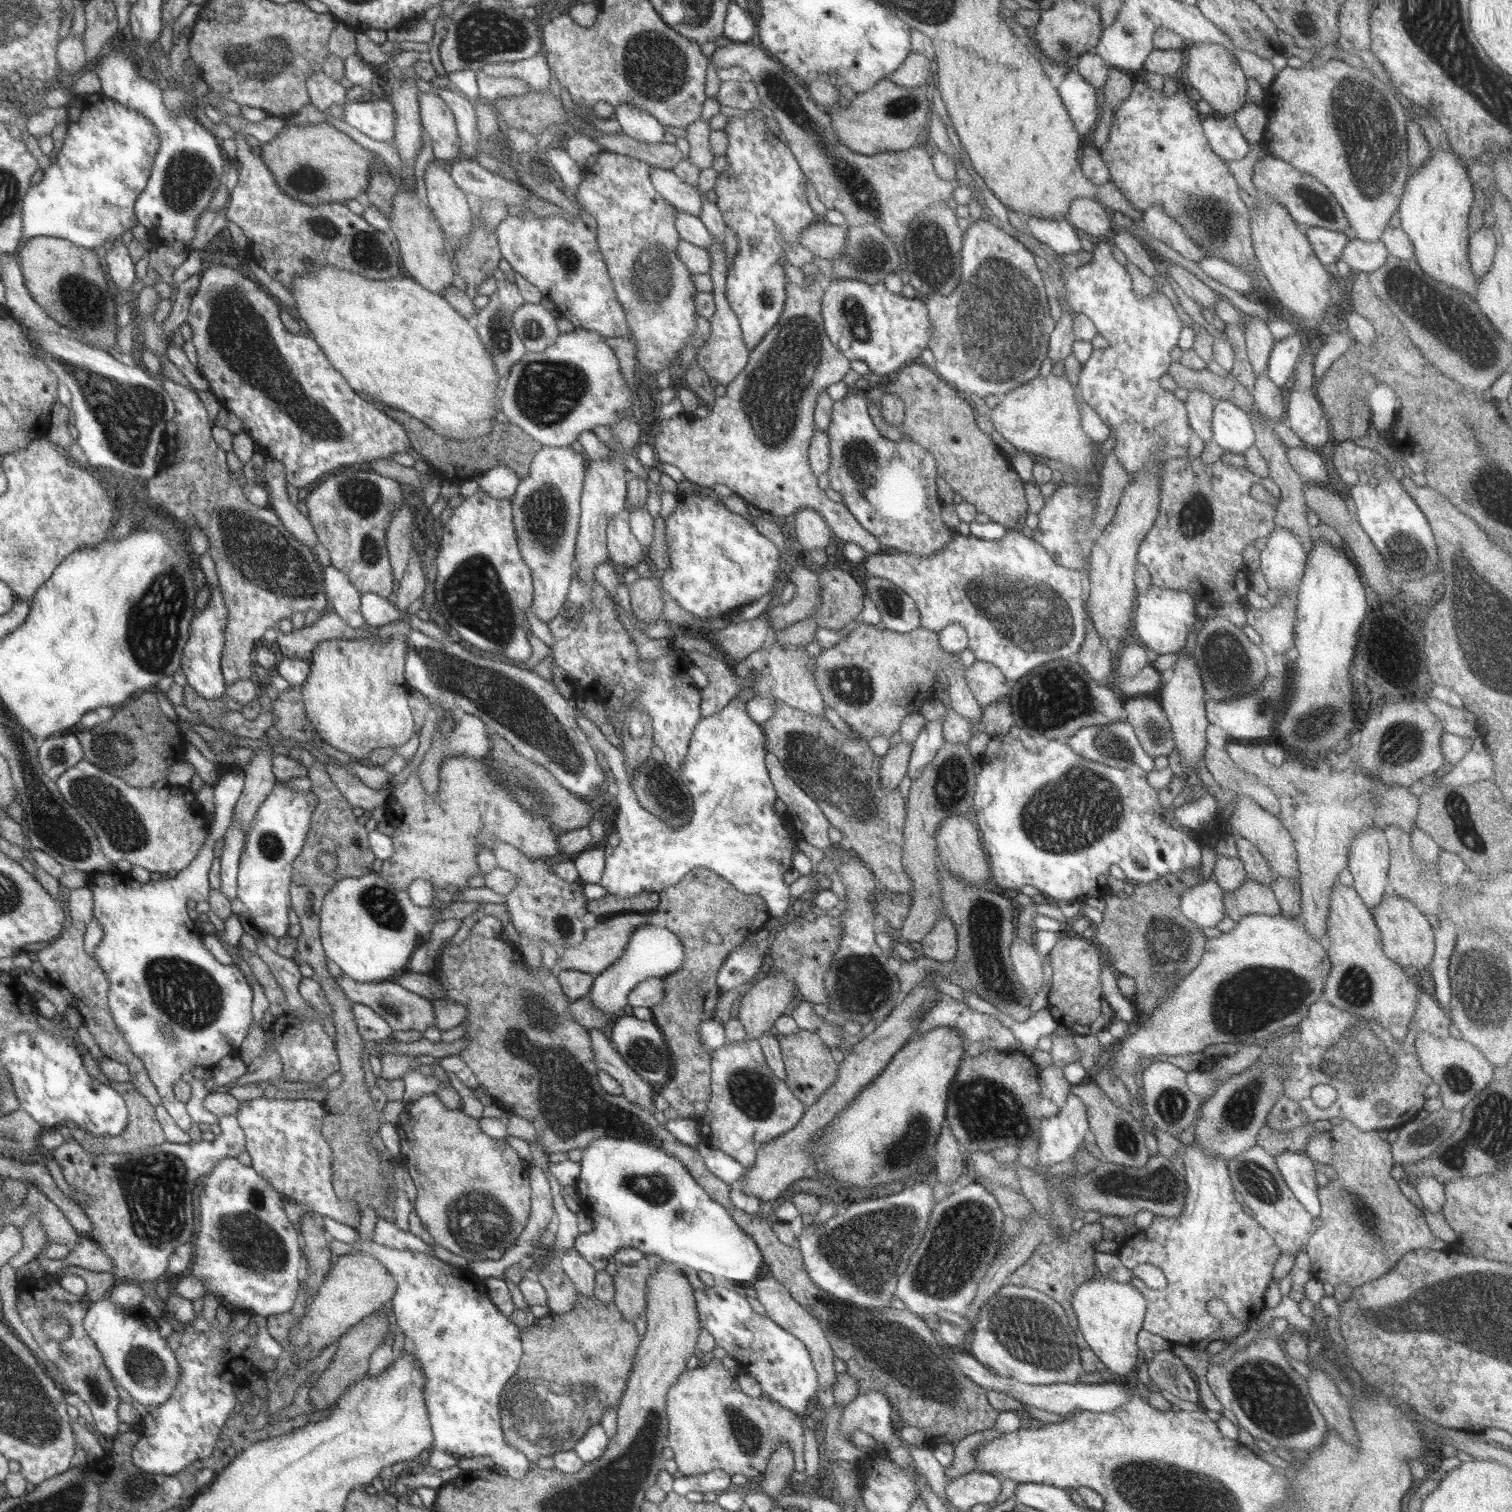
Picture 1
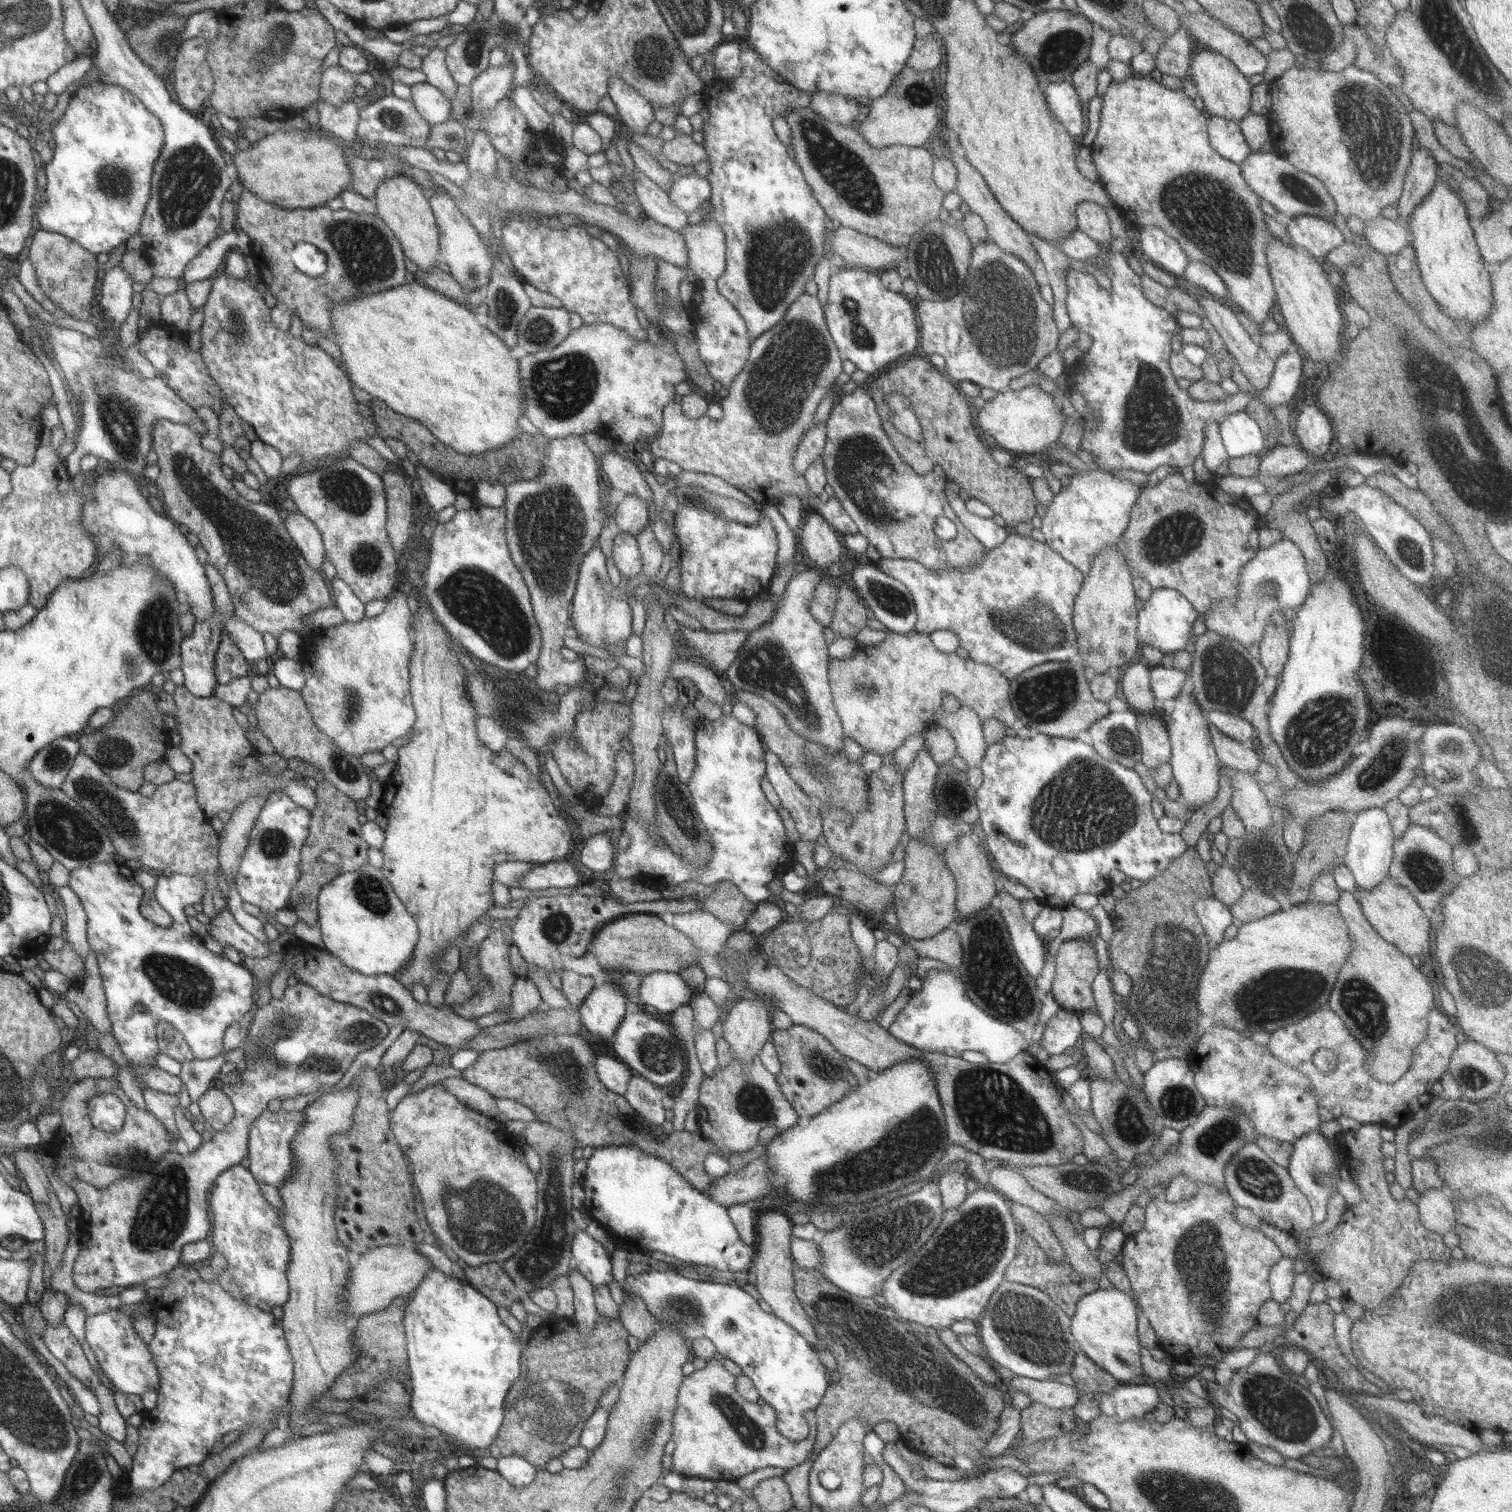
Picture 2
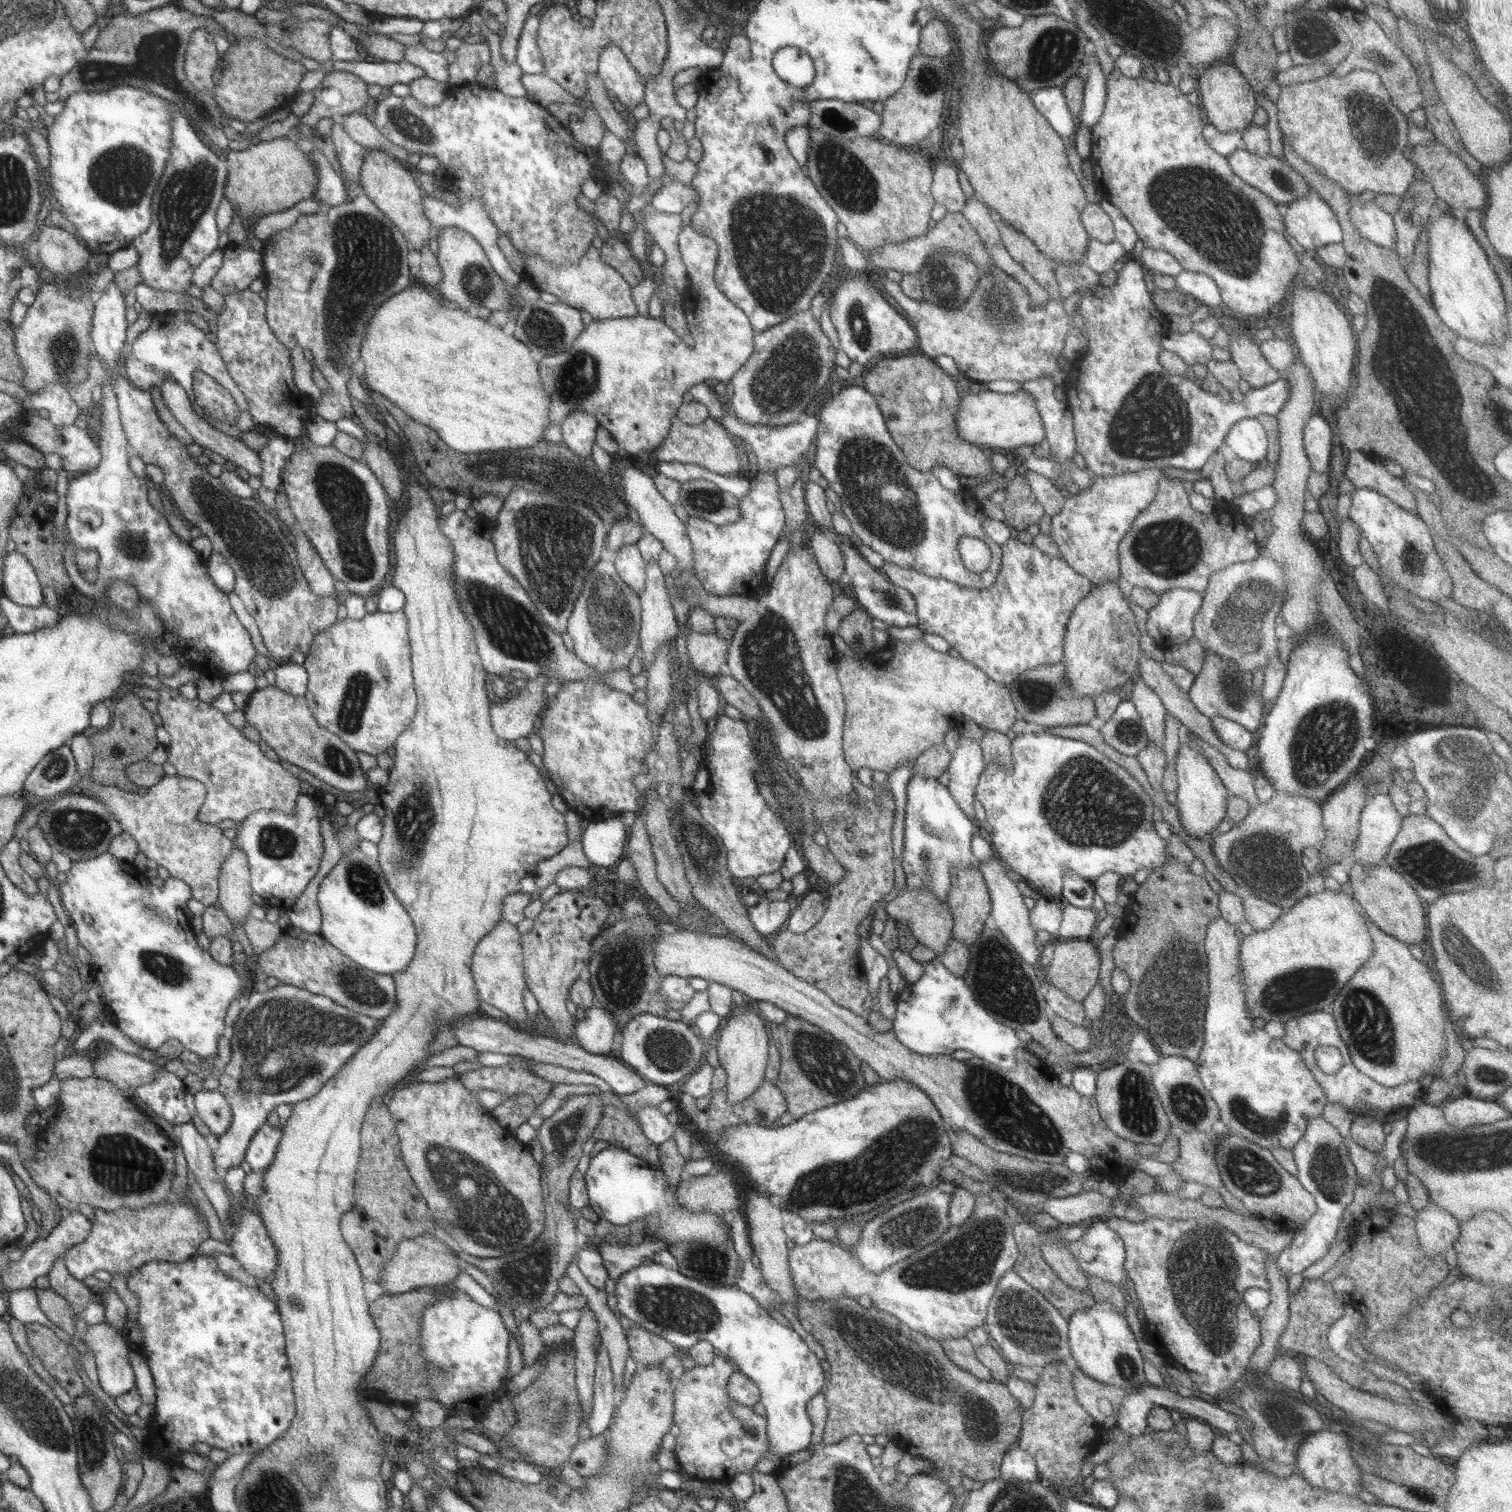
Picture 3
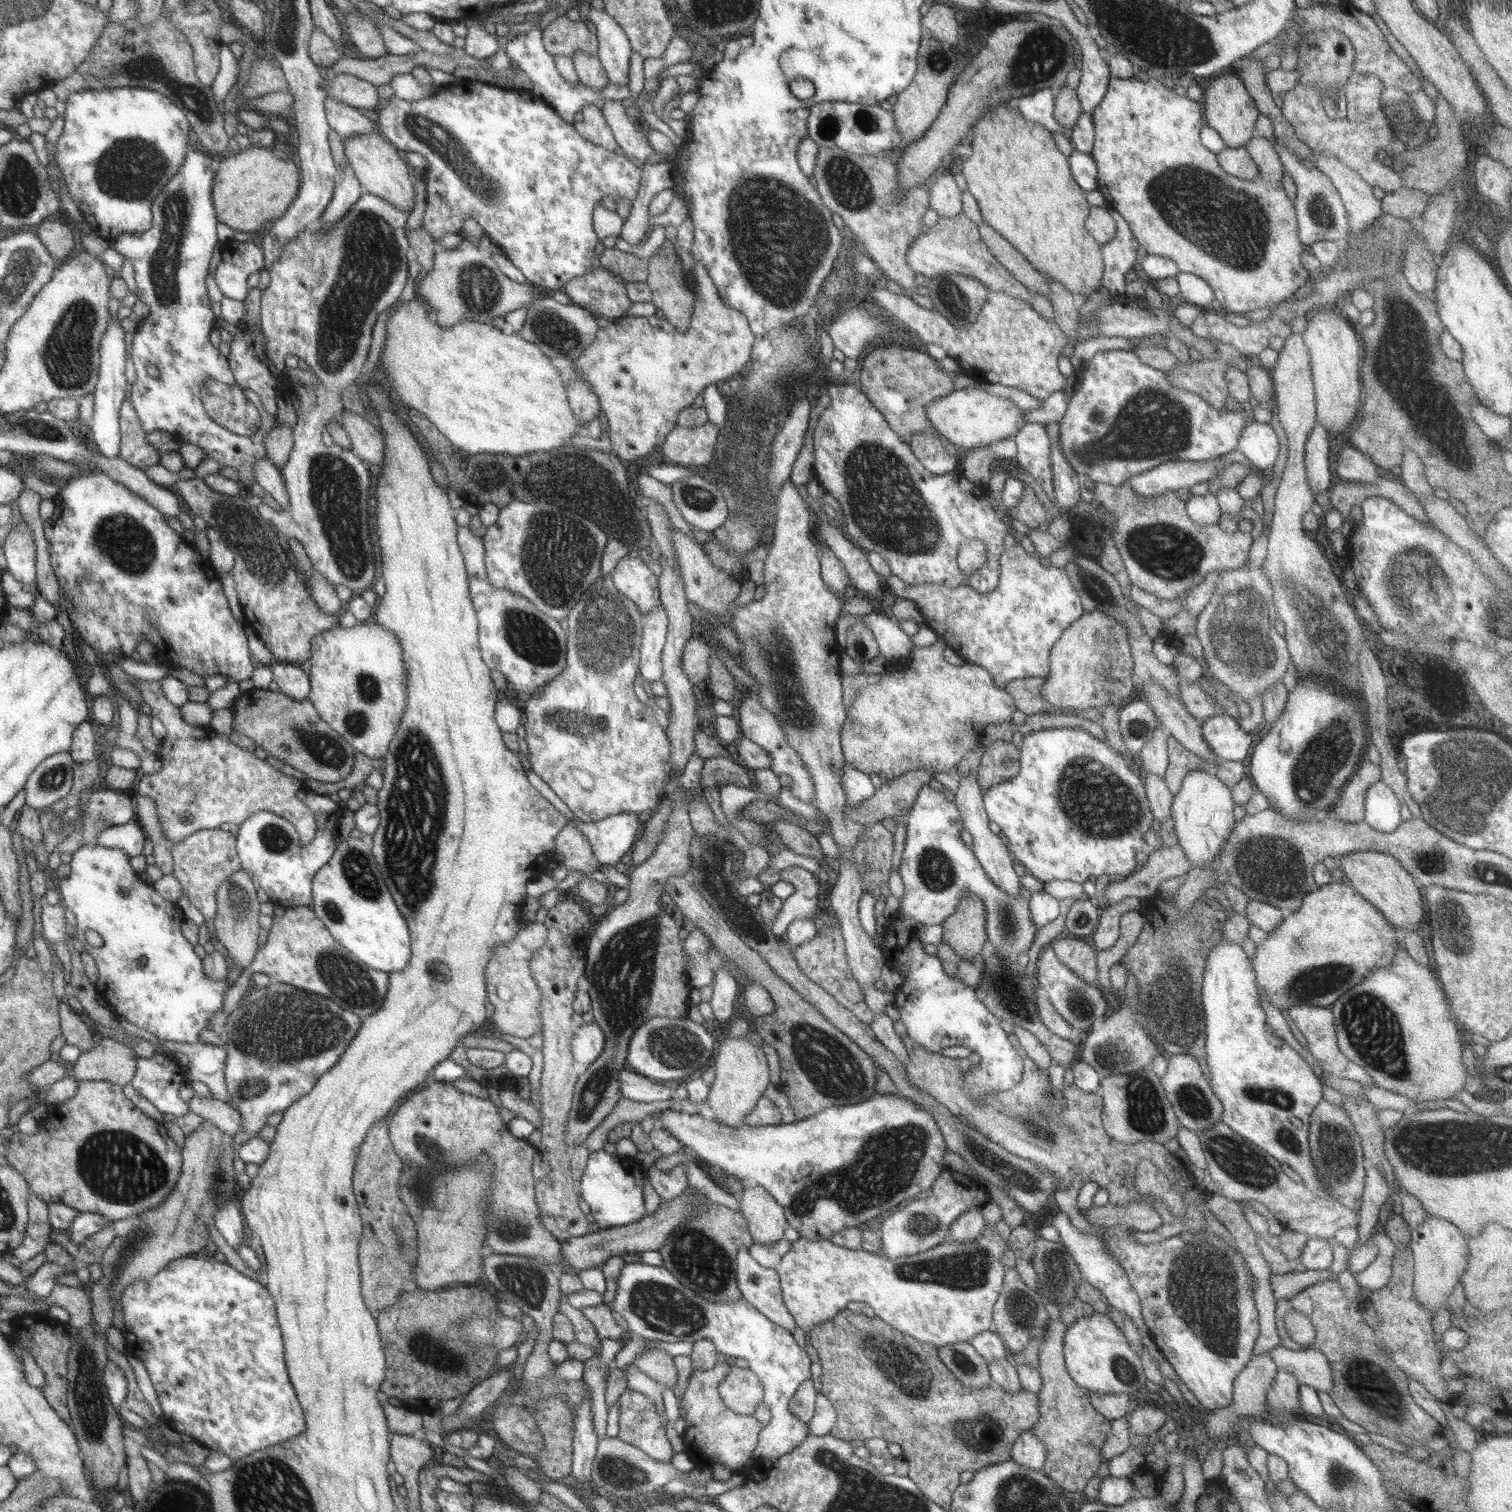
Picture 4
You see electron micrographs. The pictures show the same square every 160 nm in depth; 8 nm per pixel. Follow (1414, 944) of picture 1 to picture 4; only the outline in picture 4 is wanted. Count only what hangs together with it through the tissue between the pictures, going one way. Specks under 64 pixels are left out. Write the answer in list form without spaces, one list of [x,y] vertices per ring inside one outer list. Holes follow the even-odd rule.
[[[1350,852],[1340,857],[1340,866],[1349,885],[1354,887],[1370,904],[1373,904],[1396,928],[1414,926],[1423,919],[1424,902],[1420,896],[1420,886],[1400,865],[1397,858],[1383,852]]]

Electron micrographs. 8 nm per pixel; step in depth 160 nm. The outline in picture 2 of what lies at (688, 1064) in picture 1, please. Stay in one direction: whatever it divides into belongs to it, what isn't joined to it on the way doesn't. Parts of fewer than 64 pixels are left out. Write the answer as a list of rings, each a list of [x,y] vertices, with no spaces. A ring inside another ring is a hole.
[[[723,881],[714,889],[716,890],[708,895],[708,897],[704,897],[704,899],[700,900],[695,899],[699,902],[696,910],[700,909],[711,912],[717,919],[728,923],[733,928],[732,932],[740,932],[740,930],[743,930],[743,928],[746,927],[748,918],[756,912],[758,904],[748,901],[746,896],[744,896],[744,893],[730,882]]]

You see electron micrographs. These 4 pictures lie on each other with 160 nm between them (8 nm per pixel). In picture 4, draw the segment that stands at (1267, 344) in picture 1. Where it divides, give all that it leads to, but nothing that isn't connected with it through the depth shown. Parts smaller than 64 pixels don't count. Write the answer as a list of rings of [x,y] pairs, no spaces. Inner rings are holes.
[[[1111,77],[1103,100],[1094,108],[1091,115],[1095,130],[1095,141],[1090,153],[1097,164],[1097,190],[1105,193],[1104,198],[1108,207],[1118,218],[1126,220],[1133,235],[1138,239],[1140,246],[1146,249],[1148,255],[1173,260],[1178,265],[1179,272],[1195,274],[1203,278],[1214,291],[1215,298],[1220,302],[1220,311],[1235,315],[1255,315],[1259,312],[1259,309],[1276,307],[1290,299],[1301,286],[1305,285],[1311,273],[1302,265],[1300,254],[1306,250],[1306,245],[1301,242],[1300,236],[1298,236],[1297,216],[1293,202],[1288,198],[1284,187],[1282,187],[1283,164],[1273,148],[1273,143],[1268,141],[1266,137],[1256,134],[1245,146],[1253,161],[1258,165],[1261,178],[1256,178],[1253,181],[1242,180],[1224,172],[1224,169],[1219,165],[1217,154],[1208,150],[1201,143],[1201,131],[1206,124],[1203,115],[1203,104],[1190,99],[1190,97],[1176,94],[1176,91],[1172,88],[1162,85],[1160,79],[1151,77],[1147,82],[1144,82],[1138,77],[1129,79]]]

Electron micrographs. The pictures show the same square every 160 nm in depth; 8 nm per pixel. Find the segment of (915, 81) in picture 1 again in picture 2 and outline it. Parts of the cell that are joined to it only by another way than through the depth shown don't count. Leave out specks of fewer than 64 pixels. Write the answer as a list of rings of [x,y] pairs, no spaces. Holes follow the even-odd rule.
[[[932,31],[929,35],[918,36],[906,67],[913,68],[918,72],[932,71],[942,64],[942,58],[944,58],[942,49],[940,36],[936,32]]]

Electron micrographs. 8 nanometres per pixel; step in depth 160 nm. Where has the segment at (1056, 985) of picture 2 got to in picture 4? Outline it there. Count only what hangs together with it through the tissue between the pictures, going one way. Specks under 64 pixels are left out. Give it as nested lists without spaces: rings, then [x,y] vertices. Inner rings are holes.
[[[1062,935],[1051,942],[1050,947],[1058,958],[1082,980],[1095,987],[1099,984],[1097,950],[1089,939]]]

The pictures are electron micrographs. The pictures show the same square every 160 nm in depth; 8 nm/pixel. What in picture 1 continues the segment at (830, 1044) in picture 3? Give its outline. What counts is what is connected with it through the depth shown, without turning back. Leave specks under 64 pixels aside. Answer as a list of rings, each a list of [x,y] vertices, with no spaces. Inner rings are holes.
[[[799,1029],[798,1032],[791,1035],[778,1034],[778,1039],[781,1043],[787,1071],[787,1078],[784,1082],[790,1086],[796,1098],[808,1108],[828,1090],[828,1087],[832,1087],[832,1084],[836,1082],[838,1062],[834,1060],[830,1049],[820,1036],[813,1032]]]

